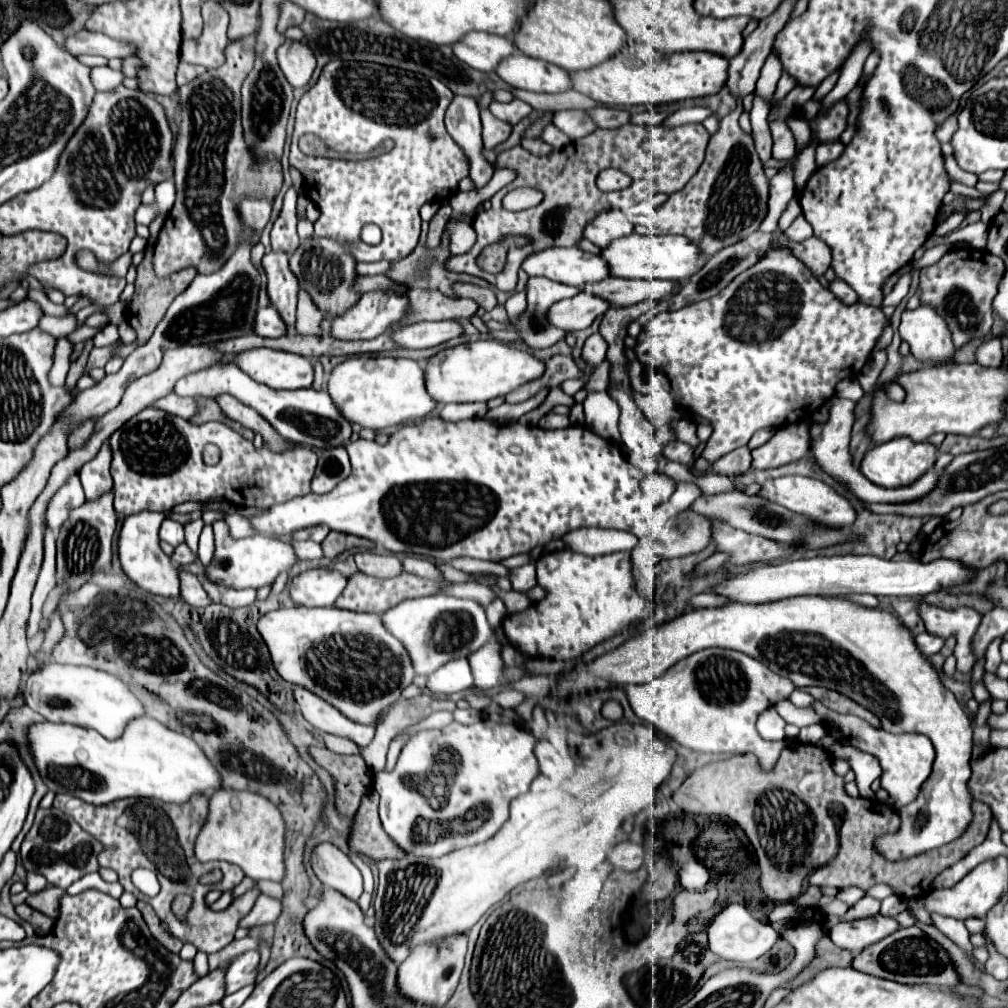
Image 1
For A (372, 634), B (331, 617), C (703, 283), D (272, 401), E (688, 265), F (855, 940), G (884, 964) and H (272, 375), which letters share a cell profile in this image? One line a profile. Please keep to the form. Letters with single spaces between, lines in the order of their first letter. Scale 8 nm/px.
A B
C
D
E
F
G
H

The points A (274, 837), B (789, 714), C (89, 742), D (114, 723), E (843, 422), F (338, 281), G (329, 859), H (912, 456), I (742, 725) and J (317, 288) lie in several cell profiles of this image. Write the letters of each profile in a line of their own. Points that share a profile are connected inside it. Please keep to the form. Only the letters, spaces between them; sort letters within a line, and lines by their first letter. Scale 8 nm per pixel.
A
B
C
D
E
F J
G
H
I

